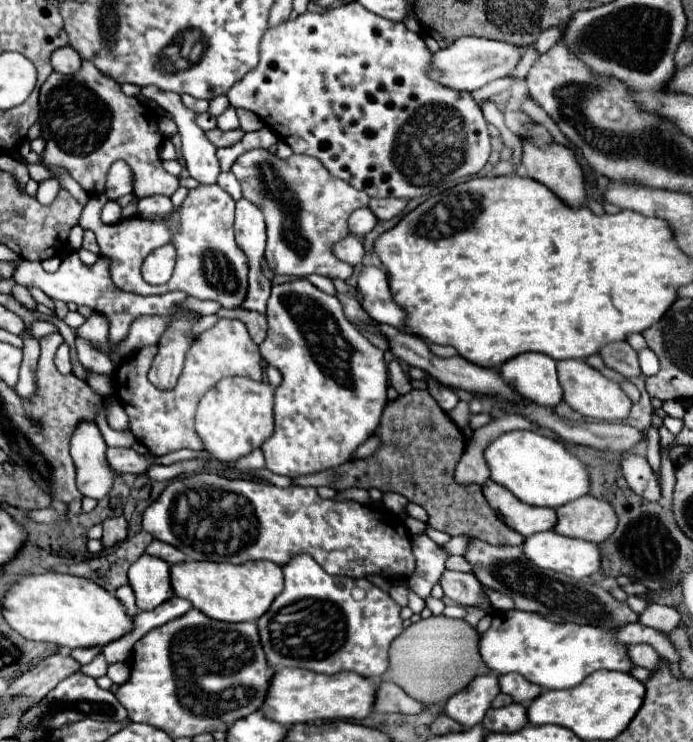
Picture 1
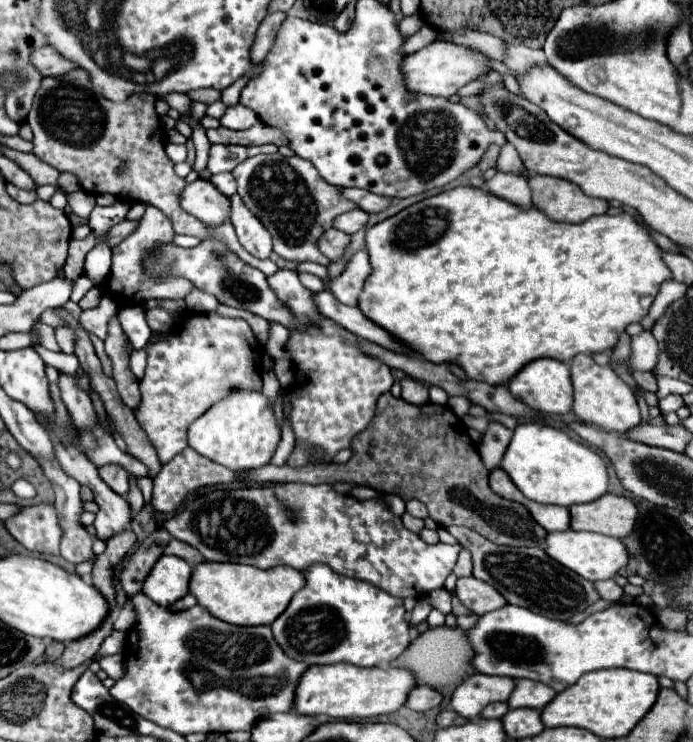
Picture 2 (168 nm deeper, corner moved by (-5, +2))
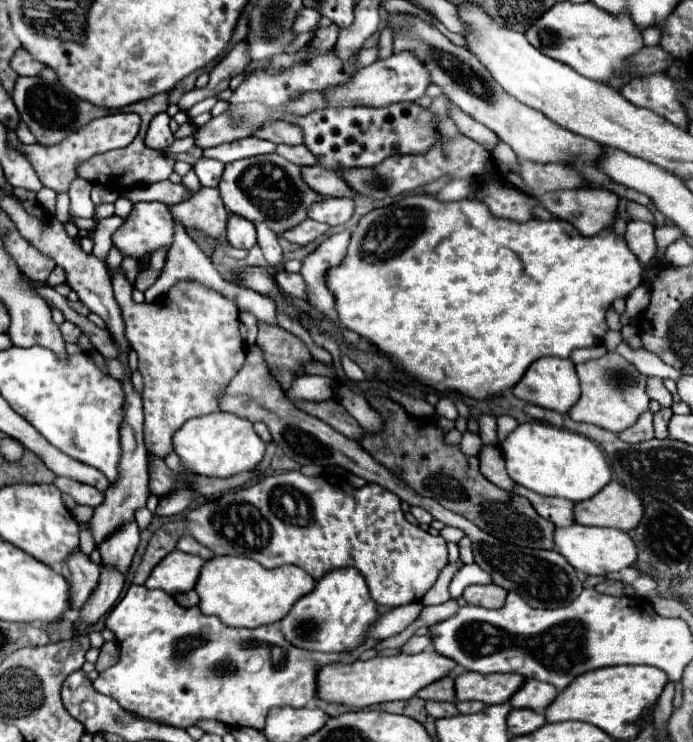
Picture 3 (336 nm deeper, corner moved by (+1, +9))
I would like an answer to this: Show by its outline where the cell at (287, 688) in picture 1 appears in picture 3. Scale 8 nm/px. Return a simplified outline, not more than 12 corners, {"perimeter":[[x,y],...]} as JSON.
{"perimeter":[[440,653],[328,663],[316,697],[370,707],[450,675]]}

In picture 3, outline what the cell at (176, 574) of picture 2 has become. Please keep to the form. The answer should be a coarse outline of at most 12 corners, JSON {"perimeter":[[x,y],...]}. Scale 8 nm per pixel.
{"perimeter":[[168,553],[144,585],[170,595],[194,589],[204,559]]}

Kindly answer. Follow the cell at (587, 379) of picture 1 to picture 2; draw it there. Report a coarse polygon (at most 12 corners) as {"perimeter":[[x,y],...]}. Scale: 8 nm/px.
{"perimeter":[[592,356],[572,360],[574,414],[620,434],[642,422],[634,390]]}

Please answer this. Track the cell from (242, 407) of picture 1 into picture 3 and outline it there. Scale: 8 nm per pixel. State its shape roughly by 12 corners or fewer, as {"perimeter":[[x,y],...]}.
{"perimeter":[[194,417],[174,451],[198,475],[230,477],[266,453],[252,421]]}

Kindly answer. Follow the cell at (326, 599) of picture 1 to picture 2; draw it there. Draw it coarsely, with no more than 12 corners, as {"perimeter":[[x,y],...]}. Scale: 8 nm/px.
{"perimeter":[[324,564],[272,624],[306,664],[386,666],[400,598]]}

